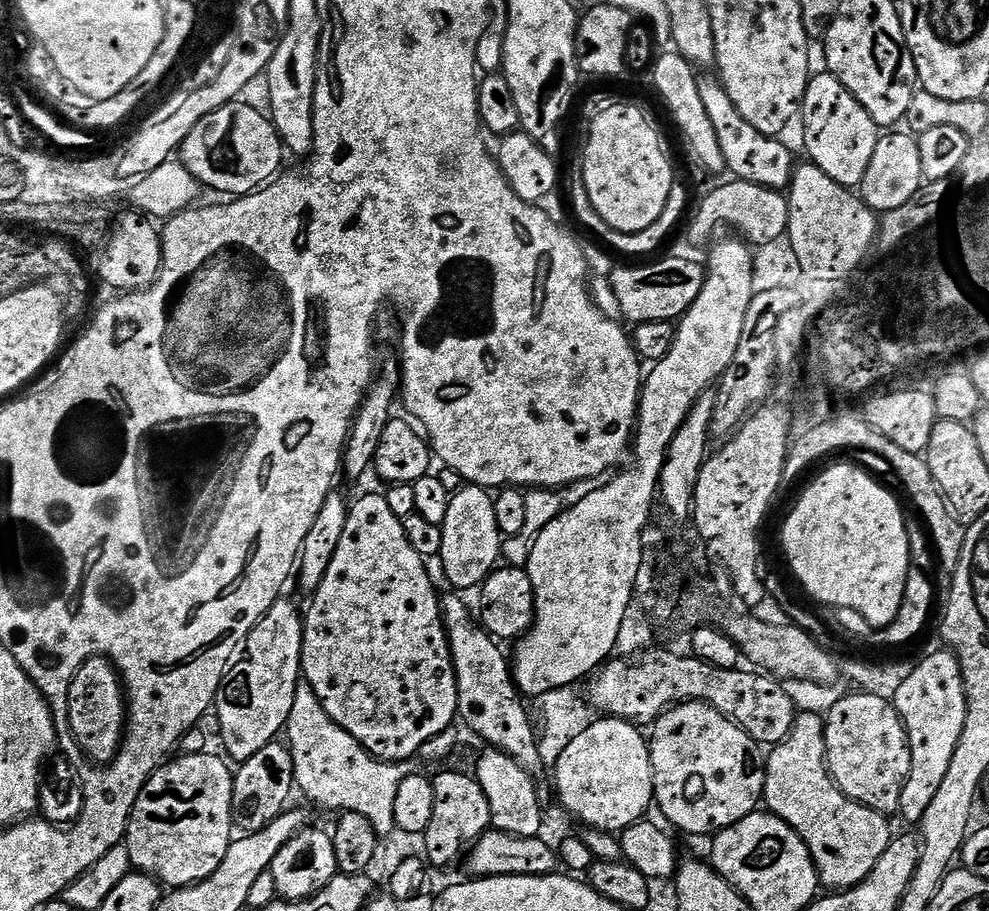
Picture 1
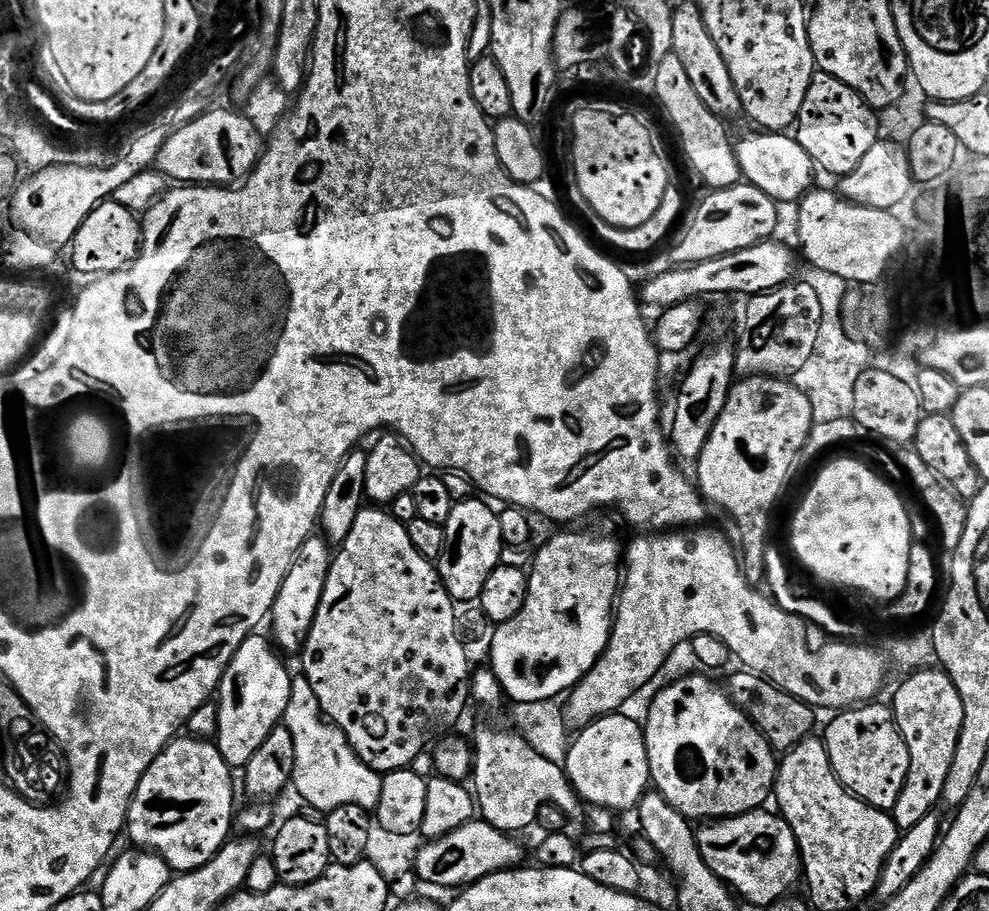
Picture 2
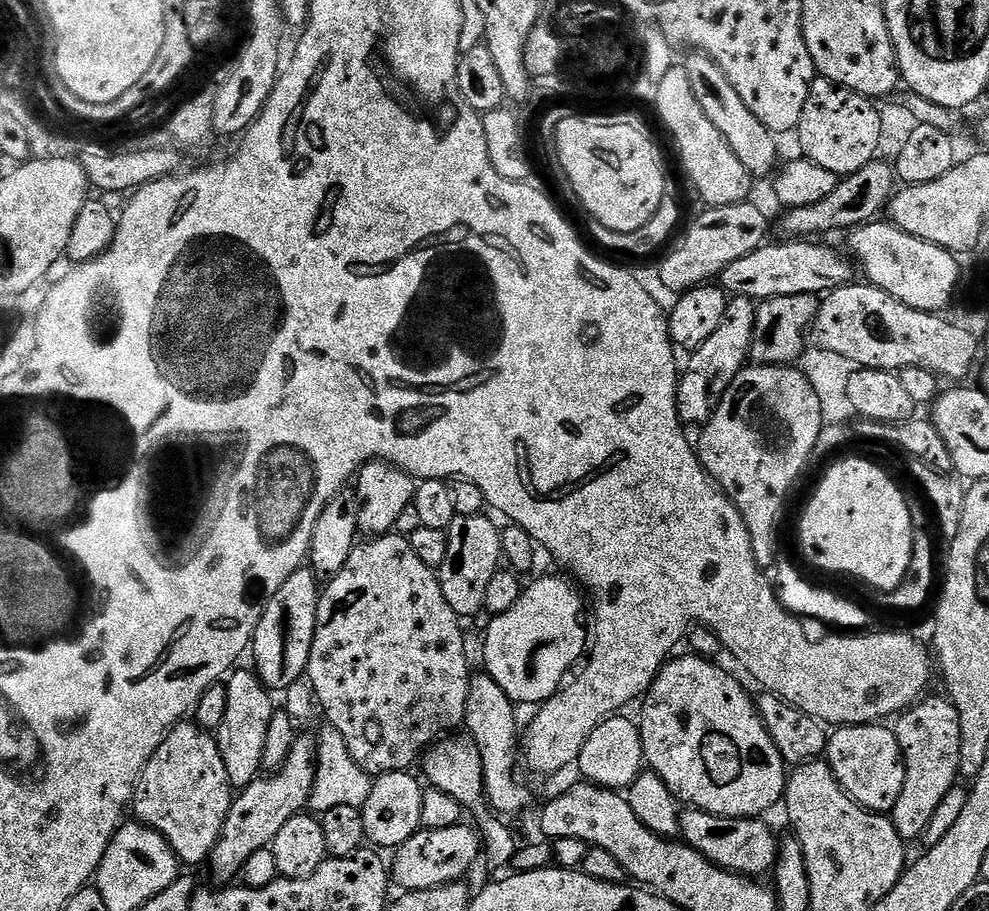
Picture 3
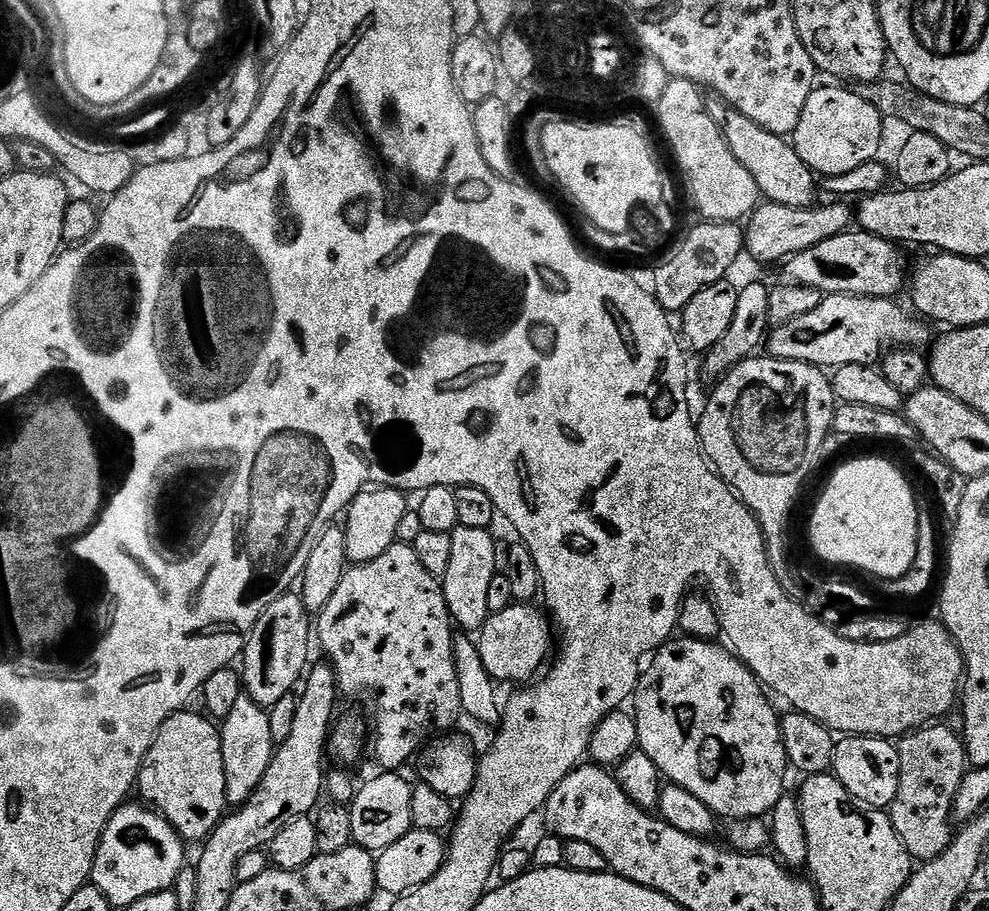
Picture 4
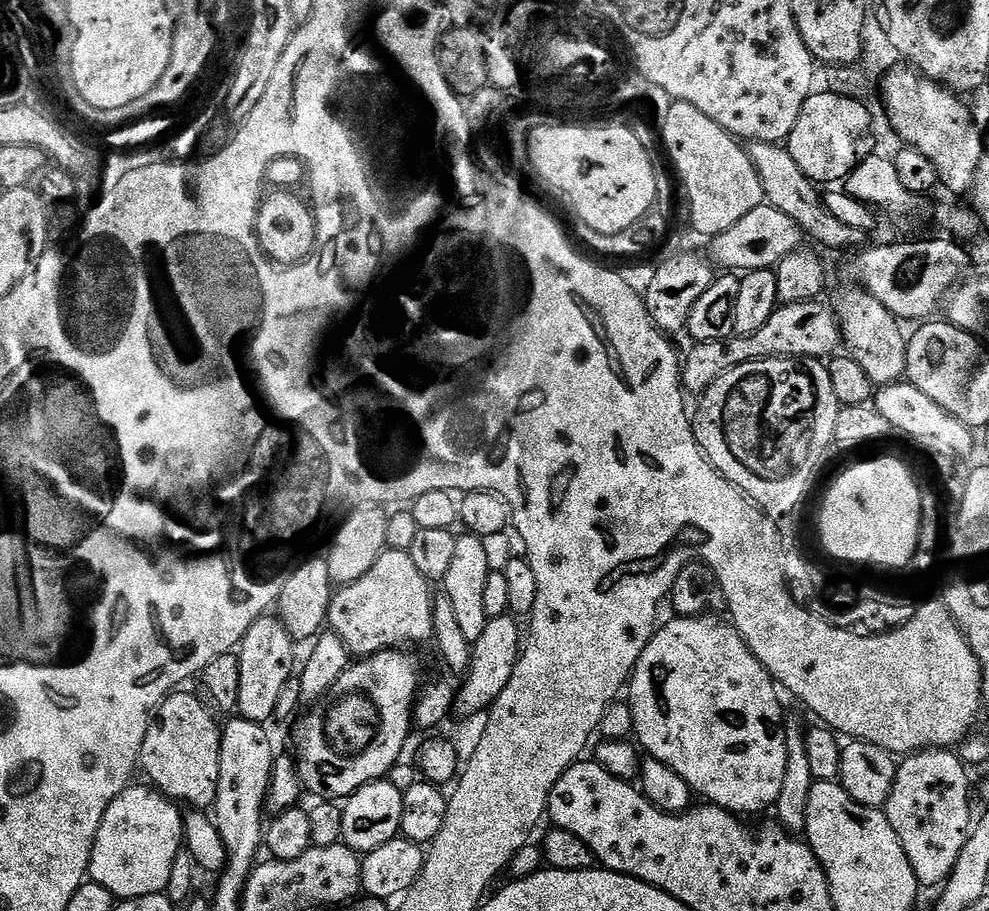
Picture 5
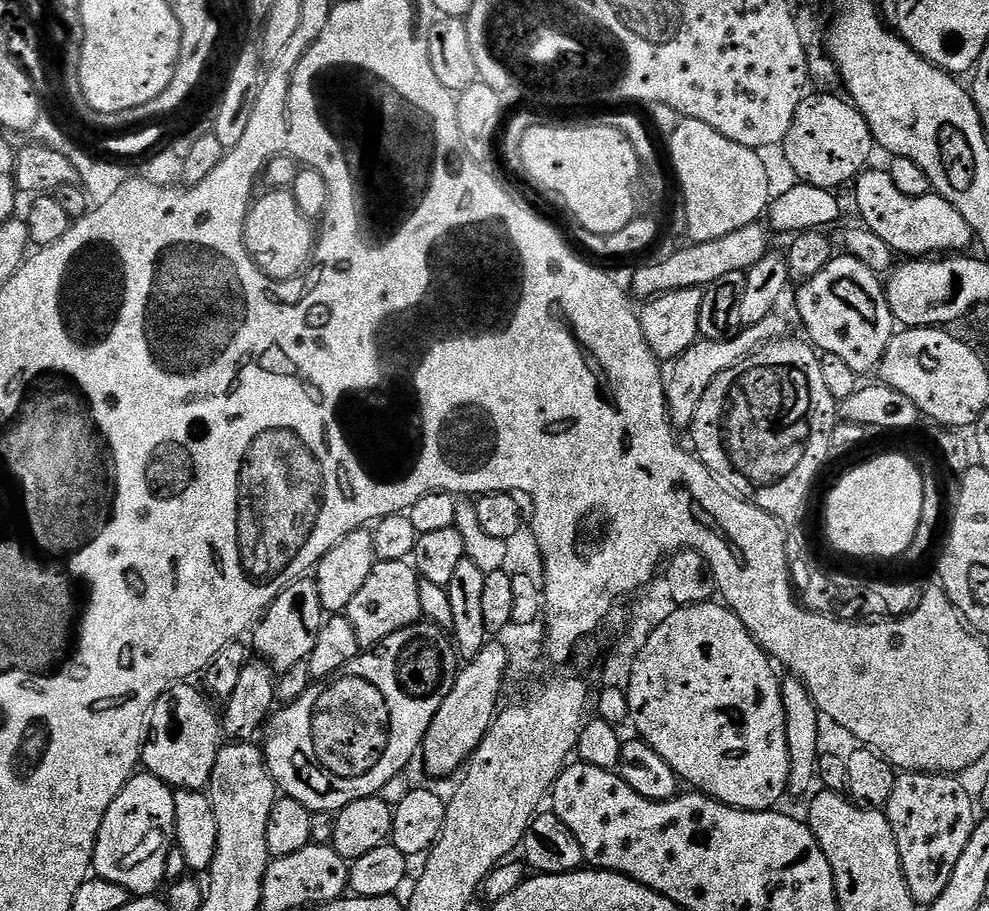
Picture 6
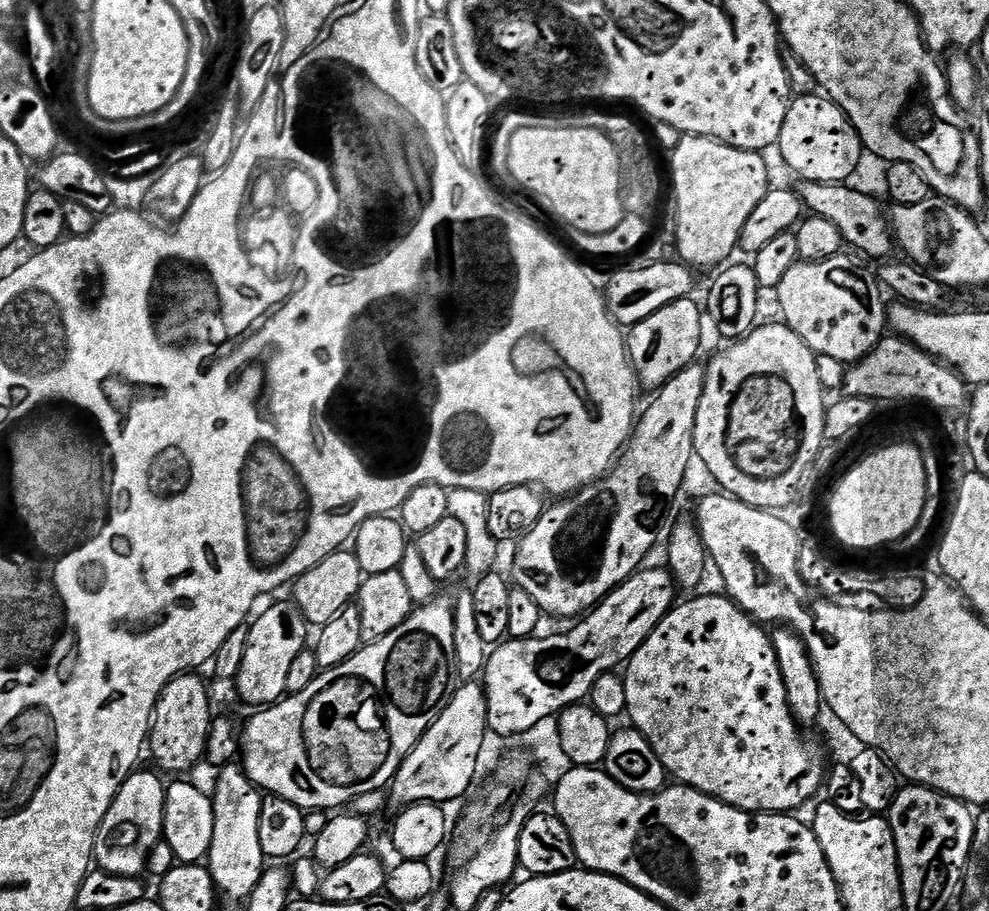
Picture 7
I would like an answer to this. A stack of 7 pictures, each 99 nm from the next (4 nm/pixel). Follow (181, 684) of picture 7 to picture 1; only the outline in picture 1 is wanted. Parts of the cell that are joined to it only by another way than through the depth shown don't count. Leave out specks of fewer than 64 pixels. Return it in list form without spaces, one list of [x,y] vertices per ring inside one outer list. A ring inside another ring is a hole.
[[[208,752],[193,756],[180,754],[161,764],[146,782],[142,794],[138,794],[130,814],[126,845],[131,867],[172,890],[210,878],[222,858],[226,858],[226,850],[234,839],[234,772],[212,755]]]

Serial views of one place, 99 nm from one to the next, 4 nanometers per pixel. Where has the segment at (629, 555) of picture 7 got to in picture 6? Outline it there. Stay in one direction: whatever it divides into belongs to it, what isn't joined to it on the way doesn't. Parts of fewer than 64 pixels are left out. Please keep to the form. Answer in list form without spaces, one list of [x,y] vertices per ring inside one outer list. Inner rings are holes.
[[[773,314],[762,318],[762,322],[758,322],[752,328],[741,327],[732,340],[701,338],[691,344],[681,356],[676,357],[671,365],[672,373],[670,371],[667,373],[664,382],[664,396],[668,399],[668,415],[673,429],[687,429],[691,425],[706,390],[714,382],[714,378],[718,378],[718,374],[737,367],[765,344],[788,335],[787,322],[780,317],[780,314]]]

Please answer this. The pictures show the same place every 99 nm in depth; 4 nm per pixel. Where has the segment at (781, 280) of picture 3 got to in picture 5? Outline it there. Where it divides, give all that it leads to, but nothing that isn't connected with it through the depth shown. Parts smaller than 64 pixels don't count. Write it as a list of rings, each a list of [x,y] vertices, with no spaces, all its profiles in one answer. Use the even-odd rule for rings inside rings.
[[[944,239],[948,240],[908,240],[905,244],[876,244],[873,248],[861,247],[853,255],[857,256],[852,260],[852,272],[856,275],[855,283],[866,289],[874,298],[878,298],[878,302],[882,302],[882,306],[886,306],[886,310],[890,310],[892,315],[901,321],[927,321],[937,315],[938,309],[943,305],[948,293],[960,283],[962,277],[969,271],[969,269],[967,270],[968,256],[960,249],[963,247],[955,239]]]

